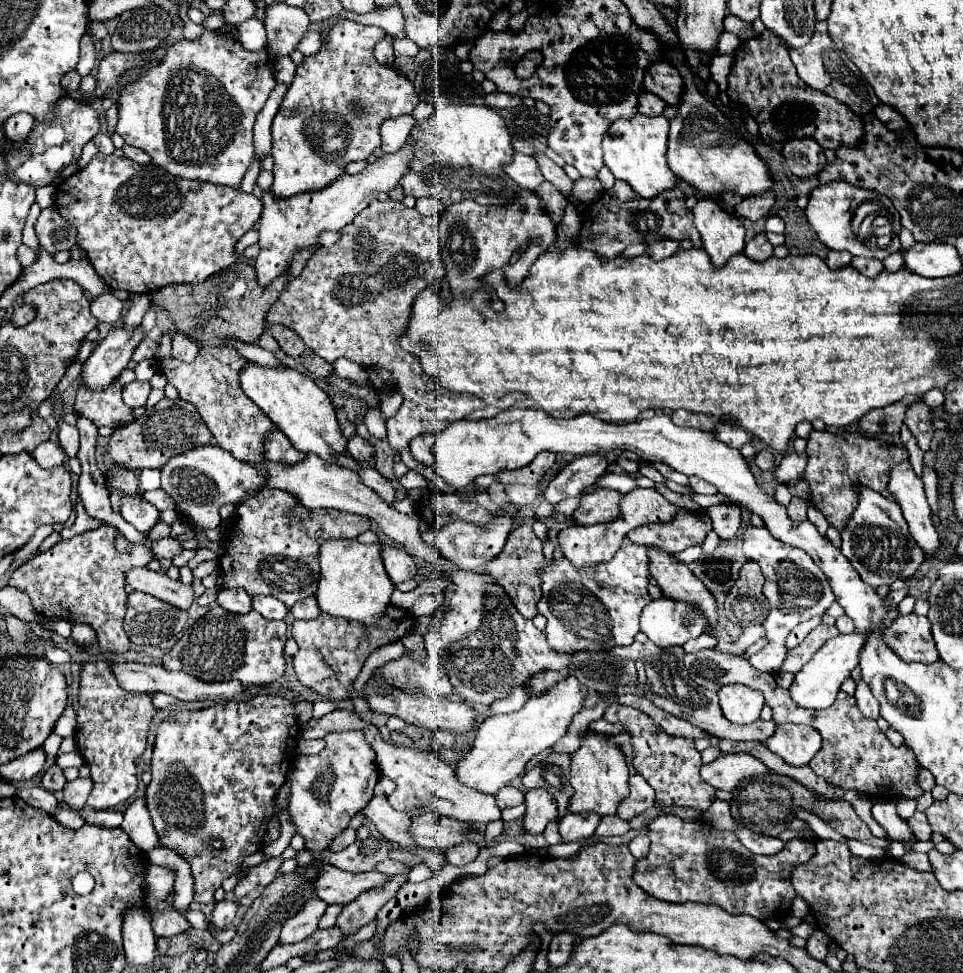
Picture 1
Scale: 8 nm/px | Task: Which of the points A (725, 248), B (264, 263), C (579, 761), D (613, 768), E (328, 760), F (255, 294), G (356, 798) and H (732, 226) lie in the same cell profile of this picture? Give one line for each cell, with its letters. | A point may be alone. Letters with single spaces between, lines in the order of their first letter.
A H
B
C D
E G
F

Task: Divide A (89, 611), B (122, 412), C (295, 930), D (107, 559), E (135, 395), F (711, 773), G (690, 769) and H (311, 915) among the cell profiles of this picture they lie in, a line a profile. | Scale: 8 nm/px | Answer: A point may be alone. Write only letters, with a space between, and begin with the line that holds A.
A D
B
C H
E
F
G

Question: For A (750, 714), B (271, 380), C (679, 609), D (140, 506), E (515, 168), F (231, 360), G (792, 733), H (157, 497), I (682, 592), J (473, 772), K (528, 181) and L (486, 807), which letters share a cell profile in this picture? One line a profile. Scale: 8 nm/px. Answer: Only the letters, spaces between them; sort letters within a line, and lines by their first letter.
A
B
C
D
E K
F
G
H
I
J
L

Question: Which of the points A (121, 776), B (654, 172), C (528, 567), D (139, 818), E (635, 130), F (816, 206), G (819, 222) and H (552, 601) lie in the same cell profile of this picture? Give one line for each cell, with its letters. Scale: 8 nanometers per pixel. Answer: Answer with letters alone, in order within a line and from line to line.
A
B E
C
D
F G
H

